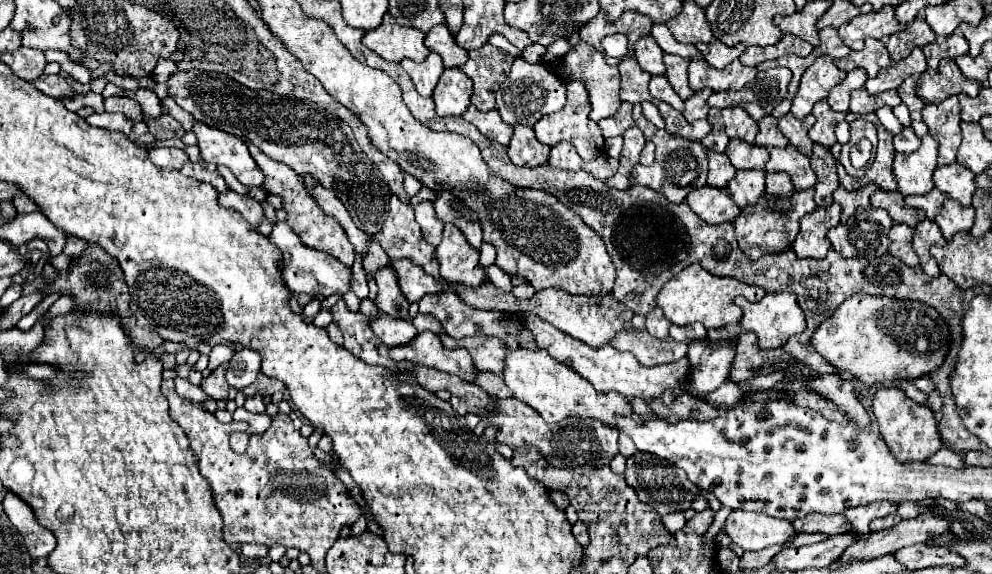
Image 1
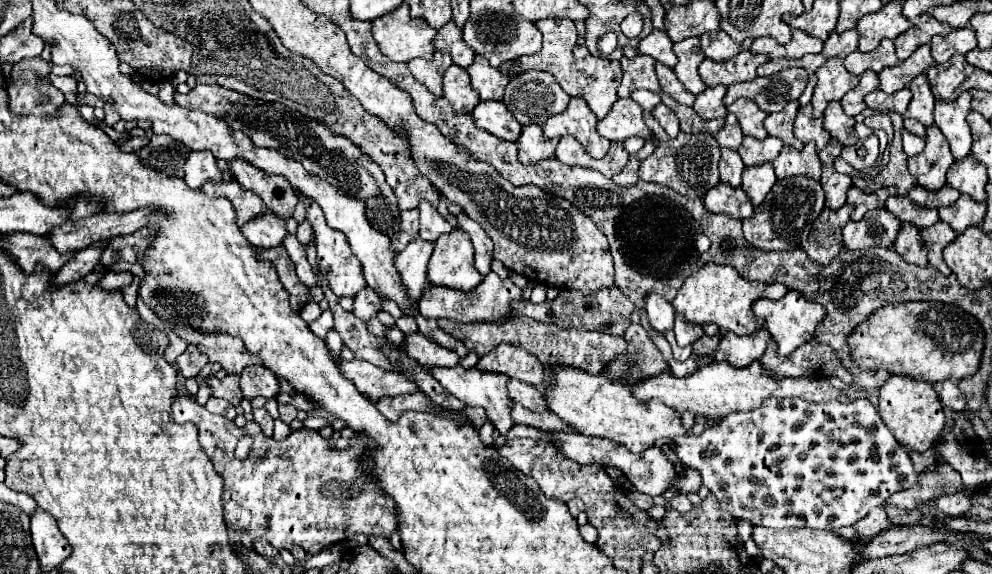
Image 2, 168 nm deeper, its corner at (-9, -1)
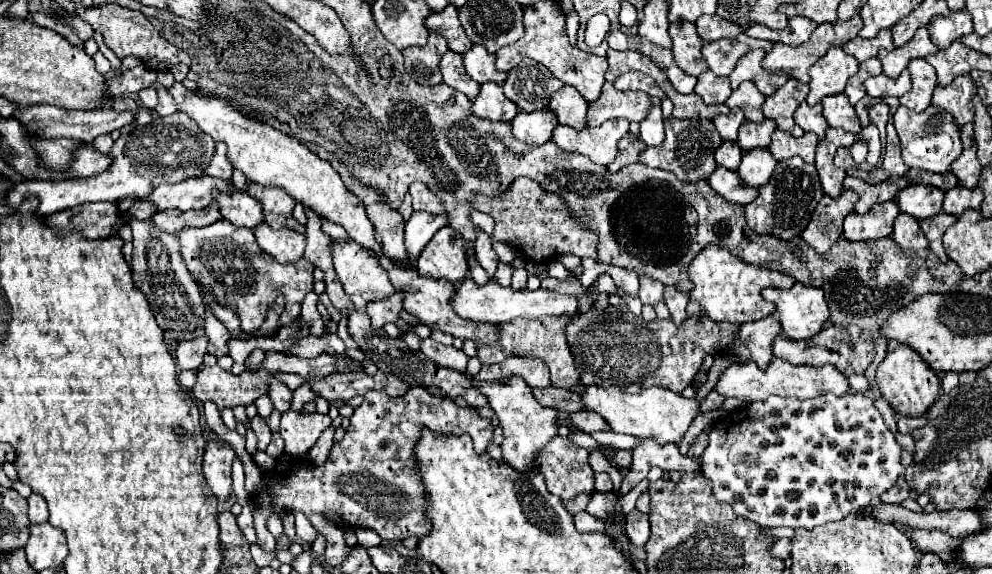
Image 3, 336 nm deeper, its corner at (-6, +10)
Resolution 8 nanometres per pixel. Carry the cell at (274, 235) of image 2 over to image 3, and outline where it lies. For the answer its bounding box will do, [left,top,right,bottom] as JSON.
[253,223,305,263]

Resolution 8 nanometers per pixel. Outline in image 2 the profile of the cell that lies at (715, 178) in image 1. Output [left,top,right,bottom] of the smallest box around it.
[720,148,744,188]

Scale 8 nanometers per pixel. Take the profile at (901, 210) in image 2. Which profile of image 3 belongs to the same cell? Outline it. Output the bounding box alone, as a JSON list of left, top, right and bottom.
[895,185,943,219]

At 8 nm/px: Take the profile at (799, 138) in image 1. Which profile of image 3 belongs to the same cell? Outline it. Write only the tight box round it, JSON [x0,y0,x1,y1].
[795,101,827,139]

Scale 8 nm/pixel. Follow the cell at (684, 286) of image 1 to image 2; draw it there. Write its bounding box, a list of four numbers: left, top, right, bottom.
[672,264,788,334]

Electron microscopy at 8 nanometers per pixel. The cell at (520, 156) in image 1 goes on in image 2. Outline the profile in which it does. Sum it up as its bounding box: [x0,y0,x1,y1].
[518,124,558,166]

